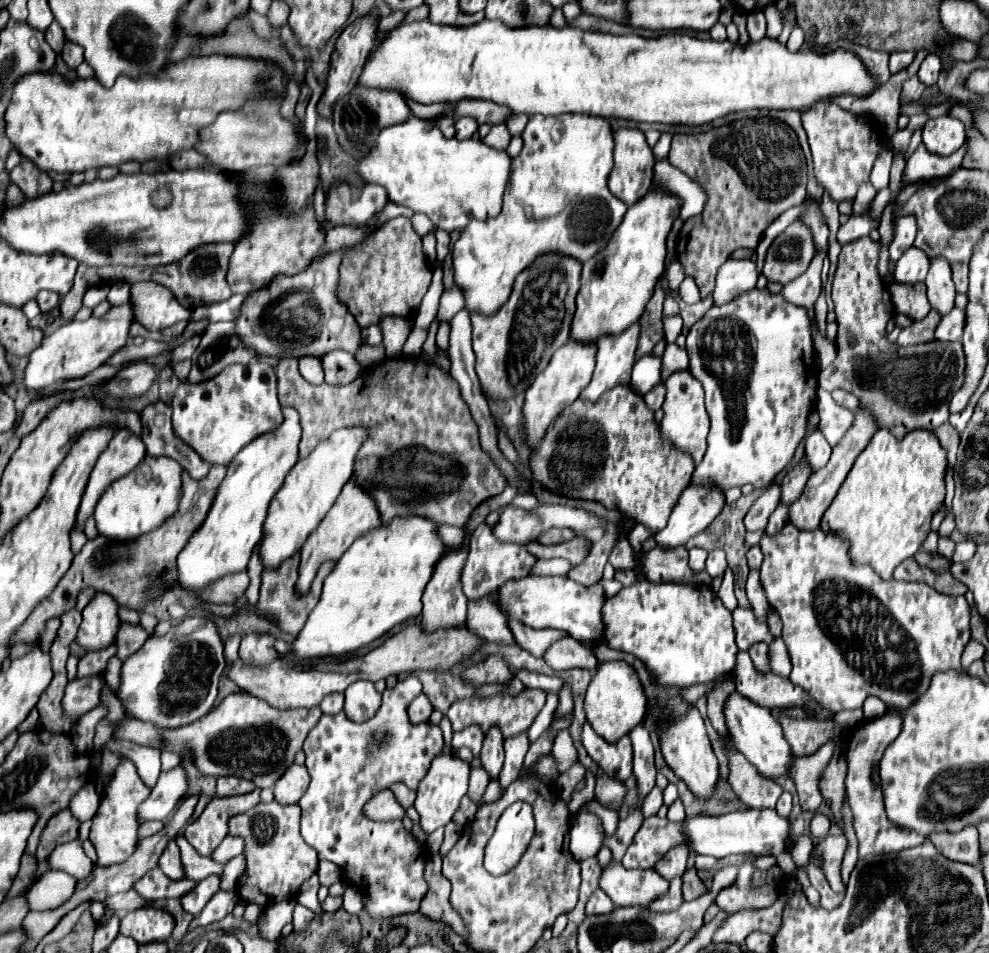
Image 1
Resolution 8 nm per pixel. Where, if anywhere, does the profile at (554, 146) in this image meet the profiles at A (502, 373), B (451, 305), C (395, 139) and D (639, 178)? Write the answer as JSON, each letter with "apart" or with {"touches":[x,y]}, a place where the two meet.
{"A":{"touches":[521,271]},"B":{"touches":[463,294]},"C":{"touches":[502,200]},"D":{"touches":[610,173]}}

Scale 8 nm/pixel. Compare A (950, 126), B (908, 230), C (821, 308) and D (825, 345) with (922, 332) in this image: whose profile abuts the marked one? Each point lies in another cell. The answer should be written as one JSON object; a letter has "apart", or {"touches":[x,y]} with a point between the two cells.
{"A":"apart","B":"apart","C":"apart","D":"apart"}

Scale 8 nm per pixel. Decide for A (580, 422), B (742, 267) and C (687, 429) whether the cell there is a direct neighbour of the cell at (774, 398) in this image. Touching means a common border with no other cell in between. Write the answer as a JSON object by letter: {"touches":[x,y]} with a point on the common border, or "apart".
{"A":{"touches":[692,473]},"B":{"touches":[734,299]},"C":{"touches":[705,411]}}

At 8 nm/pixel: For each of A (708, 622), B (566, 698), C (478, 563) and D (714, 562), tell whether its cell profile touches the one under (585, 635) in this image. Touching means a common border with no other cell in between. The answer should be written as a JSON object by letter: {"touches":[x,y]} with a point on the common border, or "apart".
{"A":{"touches":[601,619]},"B":"apart","C":{"touches":[509,580]},"D":"apart"}

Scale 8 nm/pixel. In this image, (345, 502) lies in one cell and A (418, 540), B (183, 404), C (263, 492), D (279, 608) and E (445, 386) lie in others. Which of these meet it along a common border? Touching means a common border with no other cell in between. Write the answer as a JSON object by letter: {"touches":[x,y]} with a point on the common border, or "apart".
{"A":{"touches":[356,539]},"B":"apart","C":"apart","D":{"touches":[313,578]},"E":{"touches":[369,496]}}

